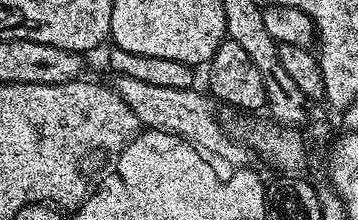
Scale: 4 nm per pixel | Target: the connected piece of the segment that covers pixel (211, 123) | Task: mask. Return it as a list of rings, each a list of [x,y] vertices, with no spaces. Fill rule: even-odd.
[[[117,76],[115,87],[123,102],[131,106],[135,118],[139,118],[146,129],[154,128],[160,132],[175,134],[202,153],[218,161],[226,160],[226,165],[229,166],[245,166],[250,163],[250,149],[242,141],[241,145],[225,133],[224,126],[217,121],[218,105],[204,91],[201,93],[193,88],[174,90],[172,86],[147,86],[147,82],[139,82],[136,78],[126,76]]]

